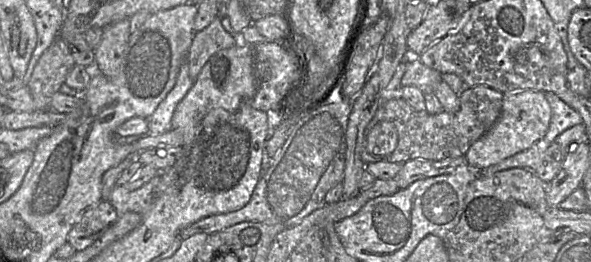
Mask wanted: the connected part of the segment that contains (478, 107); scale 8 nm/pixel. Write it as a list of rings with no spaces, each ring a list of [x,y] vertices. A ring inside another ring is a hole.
[[[474,86],[459,94],[460,107],[455,113],[442,111],[429,114],[417,111],[403,98],[391,99],[380,104],[372,120],[366,126],[361,143],[361,159],[365,164],[377,162],[405,163],[414,159],[439,161],[463,156],[470,146],[481,138],[500,116],[503,94],[488,86]],[[380,121],[391,121],[397,129],[398,143],[389,155],[374,155],[368,151],[368,133]]]

